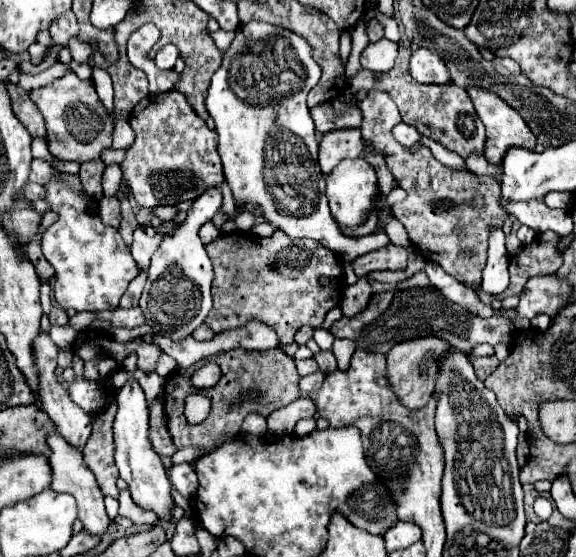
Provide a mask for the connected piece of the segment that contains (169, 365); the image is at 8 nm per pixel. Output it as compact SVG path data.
M163 352L163 354L159 356L159 364L157 364L155 372L157 372L161 378L167 378L175 368L177 368L177 362L175 362L171 356L167 356L167 354Z

